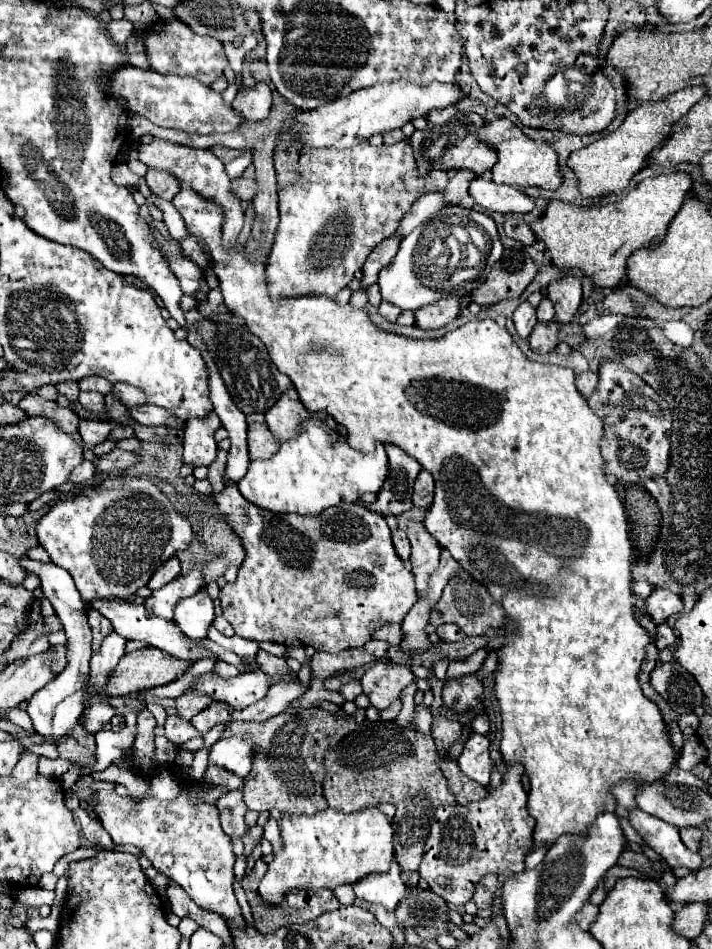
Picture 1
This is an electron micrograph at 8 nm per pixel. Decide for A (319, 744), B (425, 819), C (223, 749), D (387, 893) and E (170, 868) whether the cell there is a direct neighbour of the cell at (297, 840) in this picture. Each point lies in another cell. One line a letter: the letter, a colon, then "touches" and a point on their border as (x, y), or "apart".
A: touches (305, 813)
B: touches (351, 811)
C: apart
D: touches (373, 872)
E: apart

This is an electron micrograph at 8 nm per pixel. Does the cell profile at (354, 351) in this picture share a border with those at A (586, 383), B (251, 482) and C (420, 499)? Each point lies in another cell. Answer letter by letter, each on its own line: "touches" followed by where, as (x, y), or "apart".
A: touches (577, 388)
B: touches (359, 449)
C: touches (434, 485)

